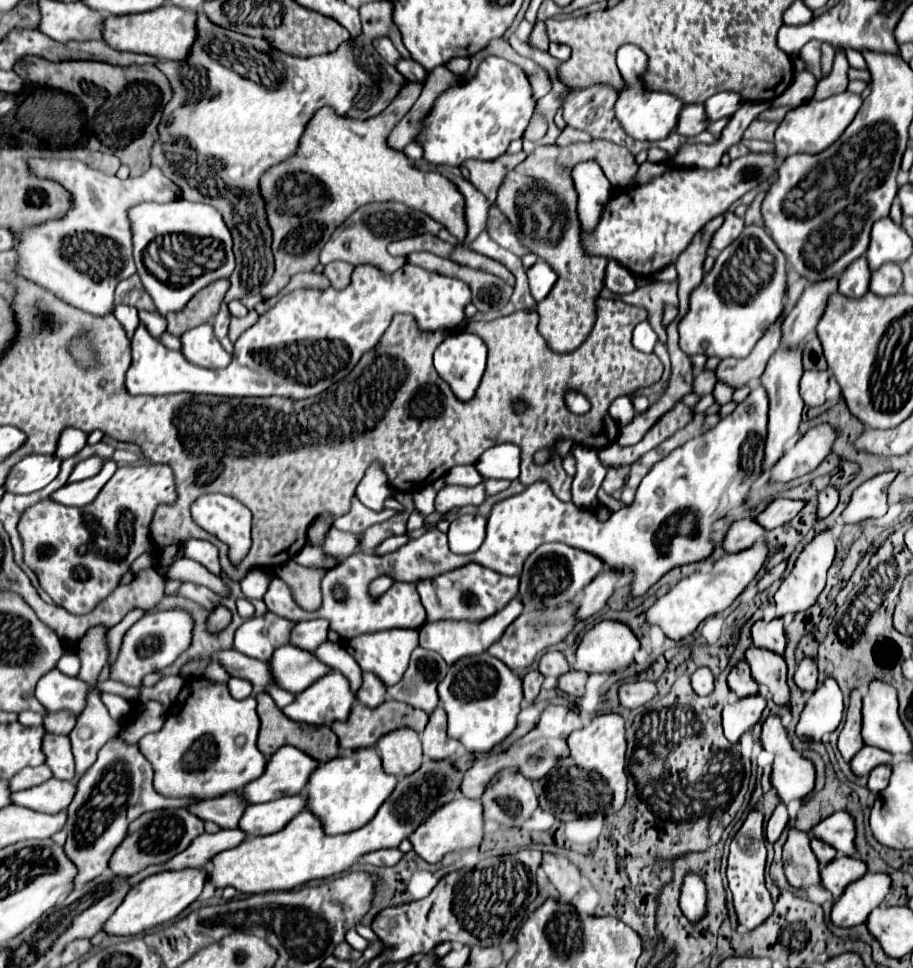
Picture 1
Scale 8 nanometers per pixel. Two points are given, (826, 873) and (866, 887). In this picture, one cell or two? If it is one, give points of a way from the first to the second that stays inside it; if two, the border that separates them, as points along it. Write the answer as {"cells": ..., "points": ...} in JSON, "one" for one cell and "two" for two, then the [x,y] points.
{"cells":"two","points":[[834,900],[841,898],[846,887],[850,886],[850,883],[857,882],[867,872]]}

